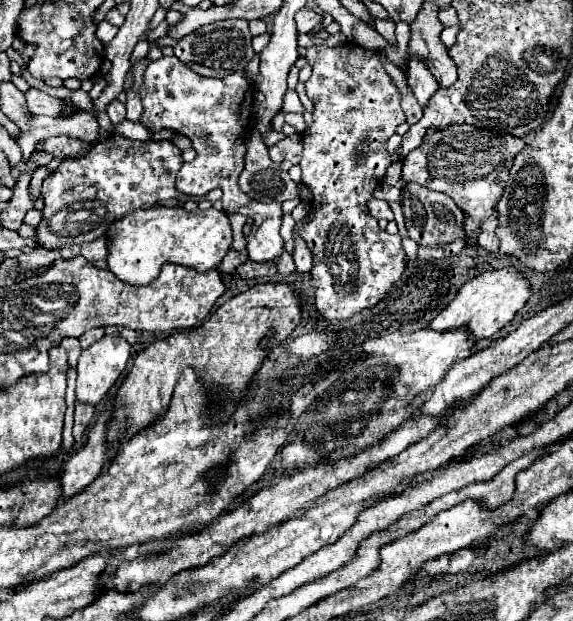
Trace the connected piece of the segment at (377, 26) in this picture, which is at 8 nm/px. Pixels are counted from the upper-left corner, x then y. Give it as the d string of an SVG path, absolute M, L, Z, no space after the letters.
M374 18L372 20L372 26L376 32L380 32L390 44L394 42L394 22L392 20L380 20L380 18Z

